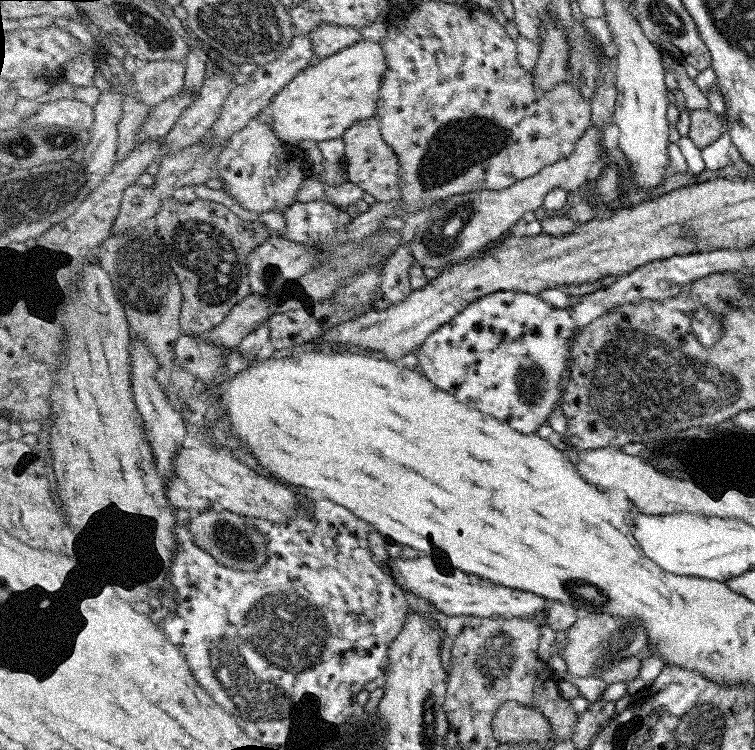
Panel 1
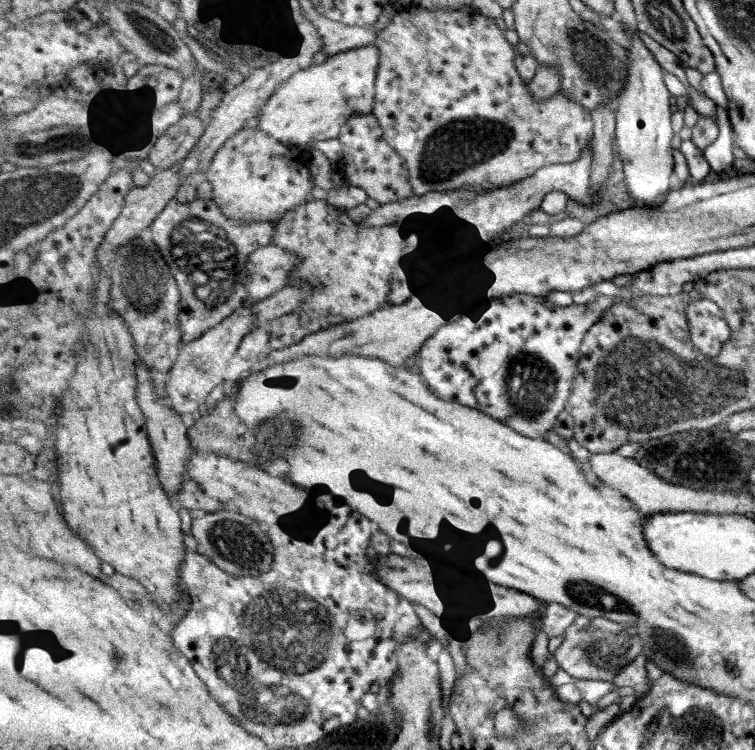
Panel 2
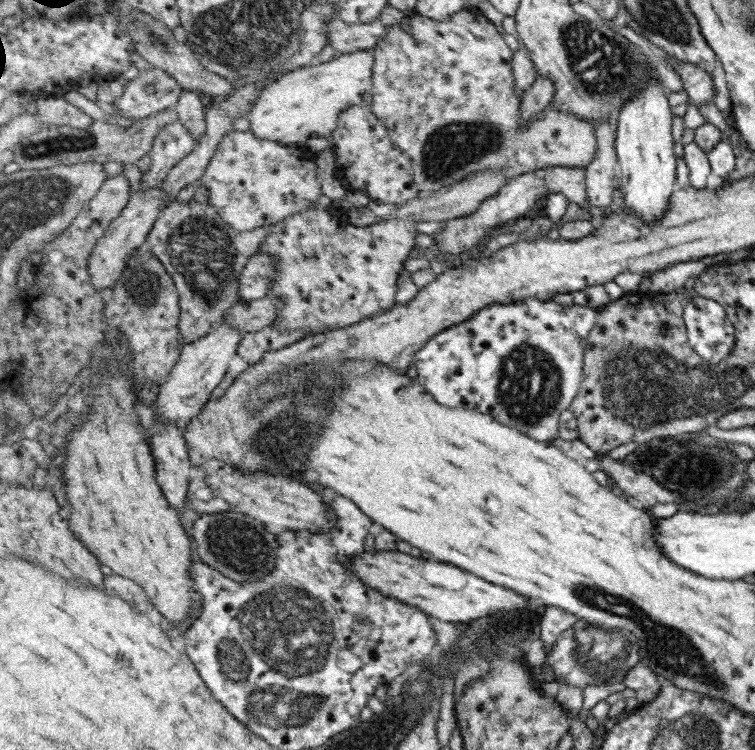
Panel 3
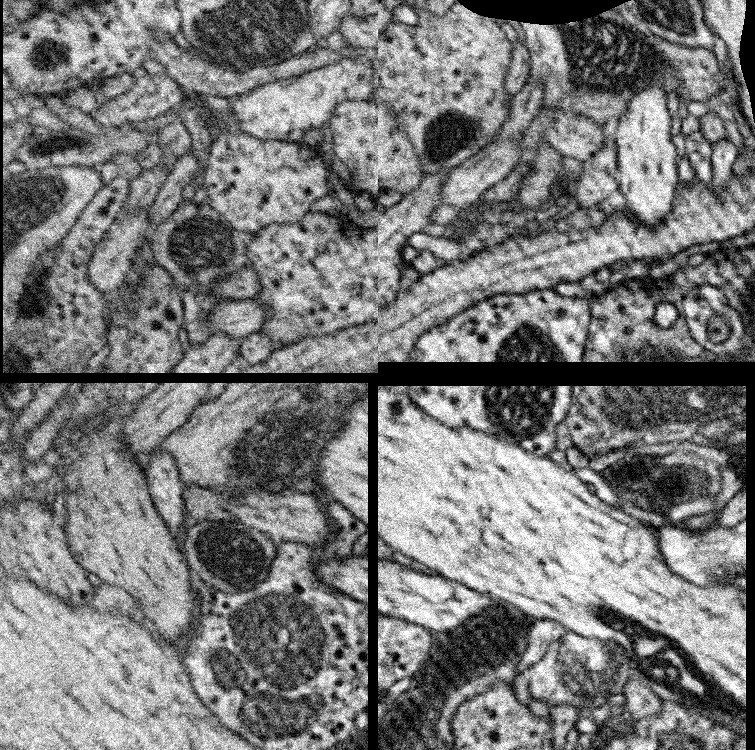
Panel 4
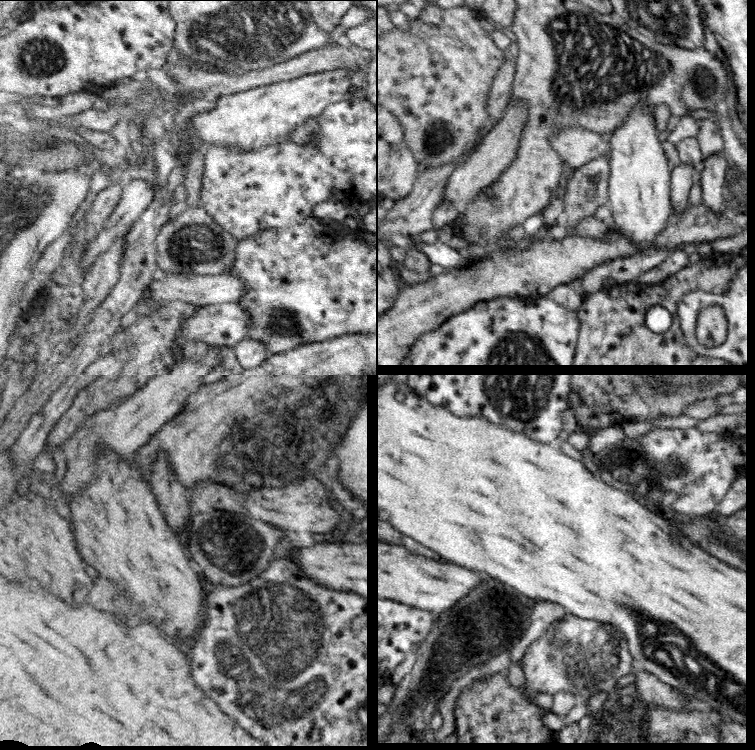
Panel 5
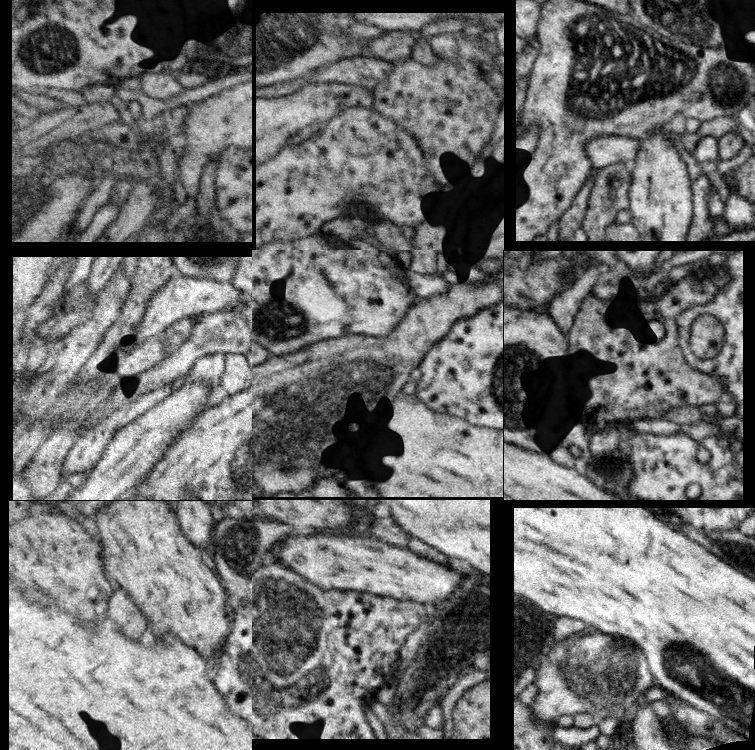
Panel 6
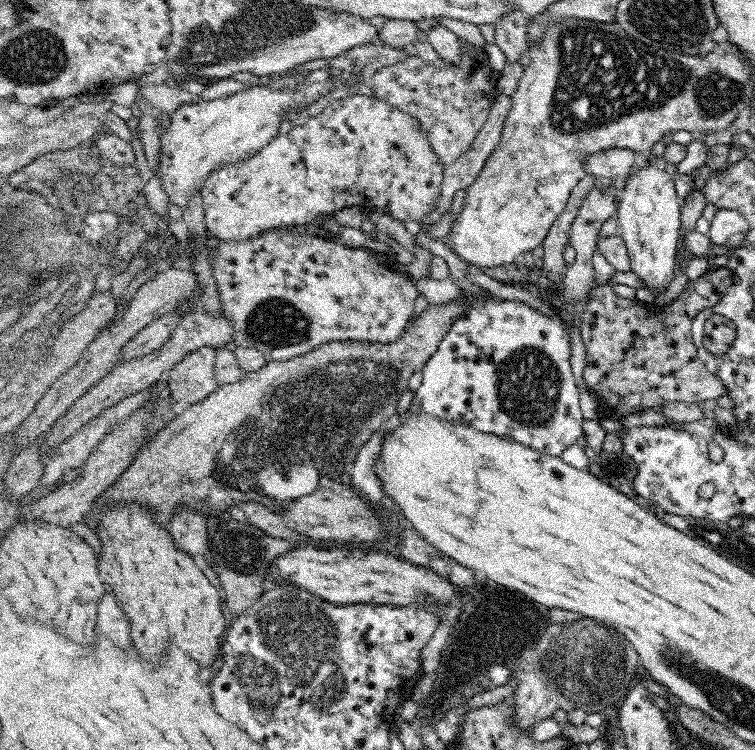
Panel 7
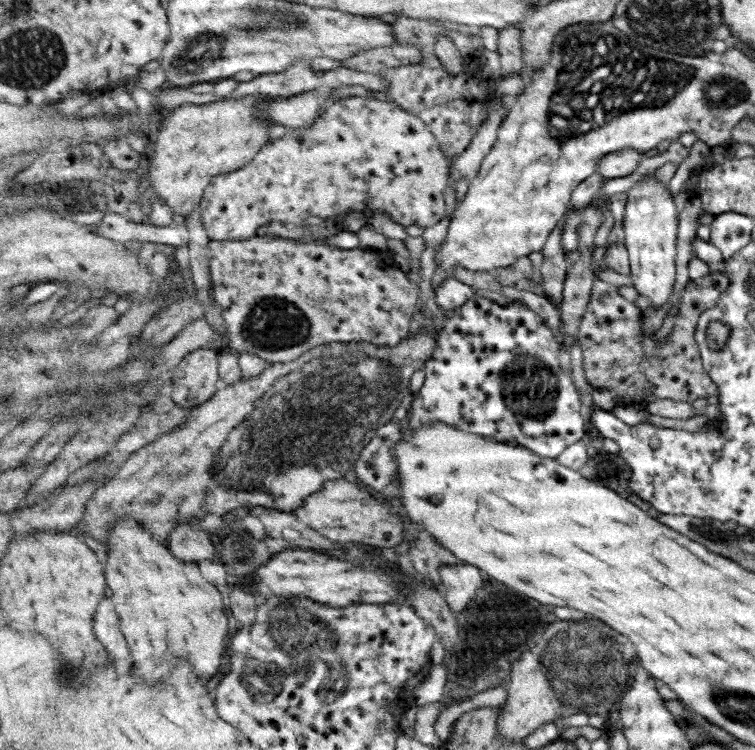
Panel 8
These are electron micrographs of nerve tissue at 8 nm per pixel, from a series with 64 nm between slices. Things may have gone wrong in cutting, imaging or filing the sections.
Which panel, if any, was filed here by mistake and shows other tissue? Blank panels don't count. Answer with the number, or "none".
none

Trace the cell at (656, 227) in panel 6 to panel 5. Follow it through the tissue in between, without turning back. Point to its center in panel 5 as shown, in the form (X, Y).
(641, 187)

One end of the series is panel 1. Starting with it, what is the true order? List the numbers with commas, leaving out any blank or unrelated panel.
1, 2, 3, 4, 5, 6, 7, 8

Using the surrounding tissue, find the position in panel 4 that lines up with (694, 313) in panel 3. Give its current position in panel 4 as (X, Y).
(694, 300)

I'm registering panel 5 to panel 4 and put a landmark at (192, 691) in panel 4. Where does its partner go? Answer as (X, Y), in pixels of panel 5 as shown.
(191, 679)

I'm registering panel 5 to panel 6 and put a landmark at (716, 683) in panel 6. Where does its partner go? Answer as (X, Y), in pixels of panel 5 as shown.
(697, 667)

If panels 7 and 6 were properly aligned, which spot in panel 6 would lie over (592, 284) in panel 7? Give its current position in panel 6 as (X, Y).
(579, 285)

